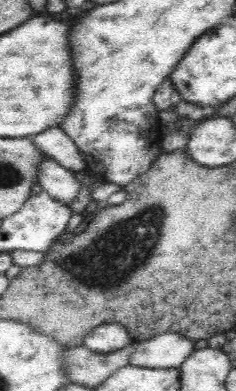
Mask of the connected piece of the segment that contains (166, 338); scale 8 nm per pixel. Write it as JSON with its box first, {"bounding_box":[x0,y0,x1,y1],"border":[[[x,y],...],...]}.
{"bounding_box":[131,332,194,369],"border":[[[165,332],[155,335],[149,341],[138,342],[137,349],[131,353],[131,363],[135,367],[149,369],[175,369],[194,352],[194,341],[175,332]]]}

